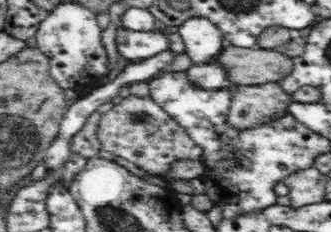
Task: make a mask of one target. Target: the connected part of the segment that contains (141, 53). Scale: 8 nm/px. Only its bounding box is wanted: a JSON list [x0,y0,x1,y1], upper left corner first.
[116,30,169,59]

